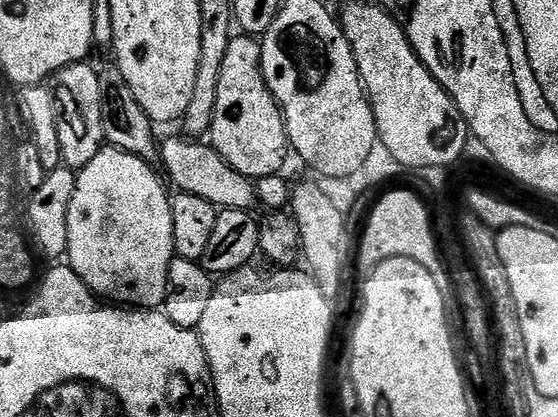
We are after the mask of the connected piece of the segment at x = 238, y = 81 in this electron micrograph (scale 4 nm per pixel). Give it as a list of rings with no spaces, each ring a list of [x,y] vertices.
[[[247,34],[233,35],[230,46],[226,46],[226,58],[222,58],[222,74],[218,74],[218,98],[214,106],[214,118],[210,129],[210,143],[226,163],[249,178],[274,176],[281,171],[284,159],[290,156],[288,131],[284,125],[284,114],[280,110],[272,91],[266,86],[262,74],[262,50],[260,40]]]

